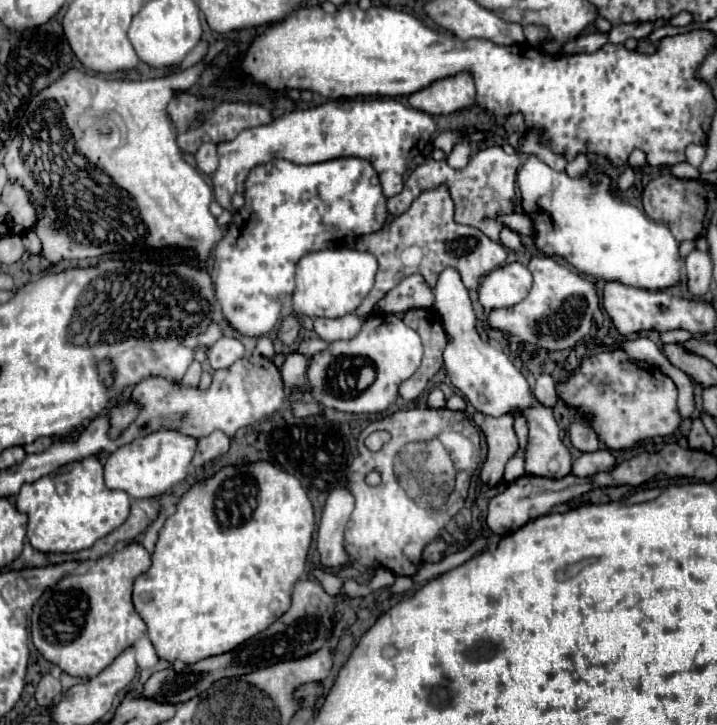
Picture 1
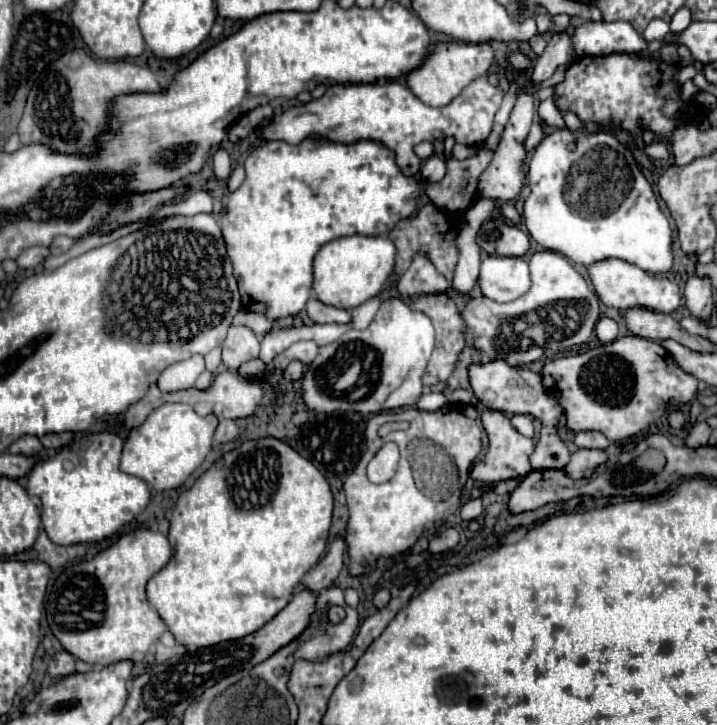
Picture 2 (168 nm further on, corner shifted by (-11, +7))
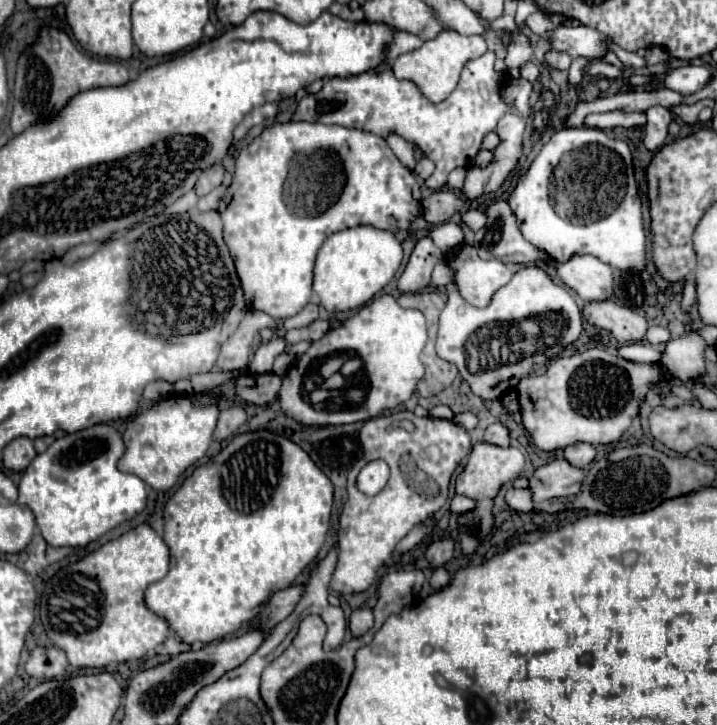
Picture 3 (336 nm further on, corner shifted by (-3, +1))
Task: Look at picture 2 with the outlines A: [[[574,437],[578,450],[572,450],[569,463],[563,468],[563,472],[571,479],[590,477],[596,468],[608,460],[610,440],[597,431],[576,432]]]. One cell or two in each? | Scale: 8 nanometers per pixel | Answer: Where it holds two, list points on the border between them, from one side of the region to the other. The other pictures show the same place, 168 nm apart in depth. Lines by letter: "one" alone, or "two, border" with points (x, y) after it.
A: two, border (578, 449), (599, 448), (607, 450)

